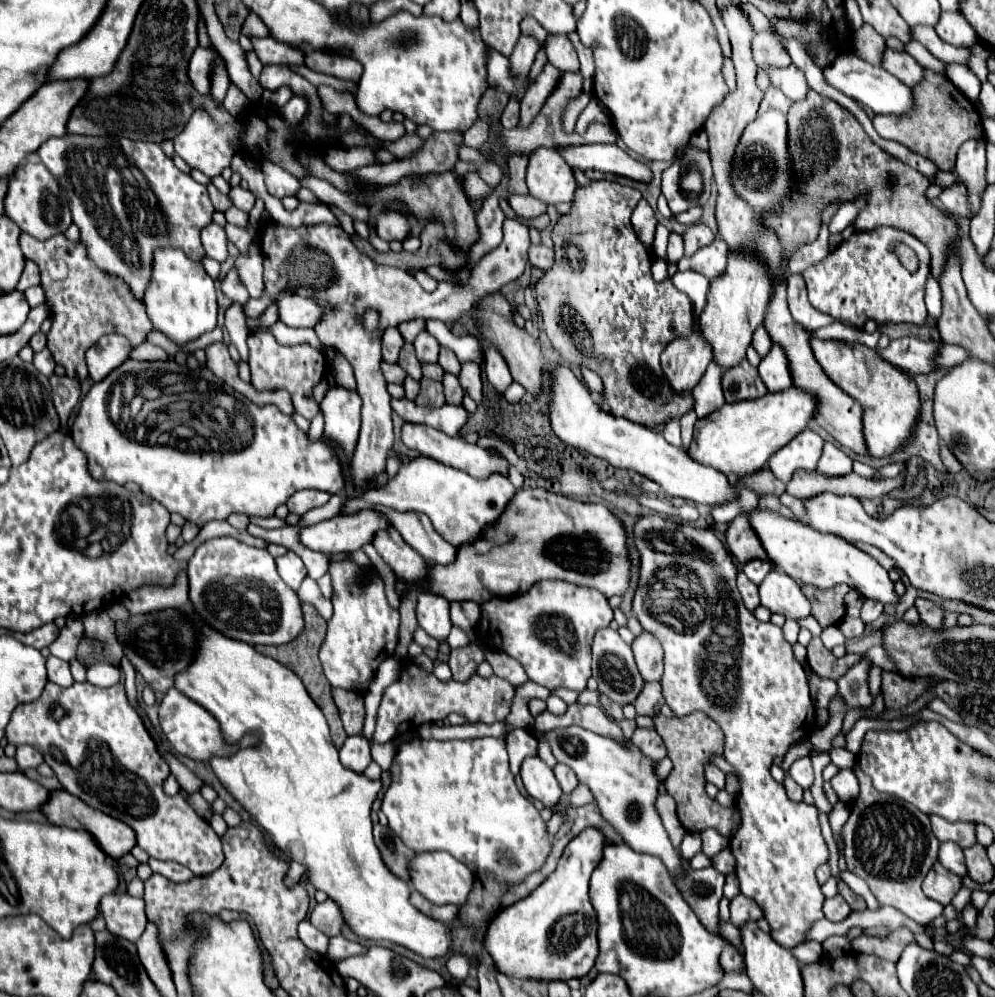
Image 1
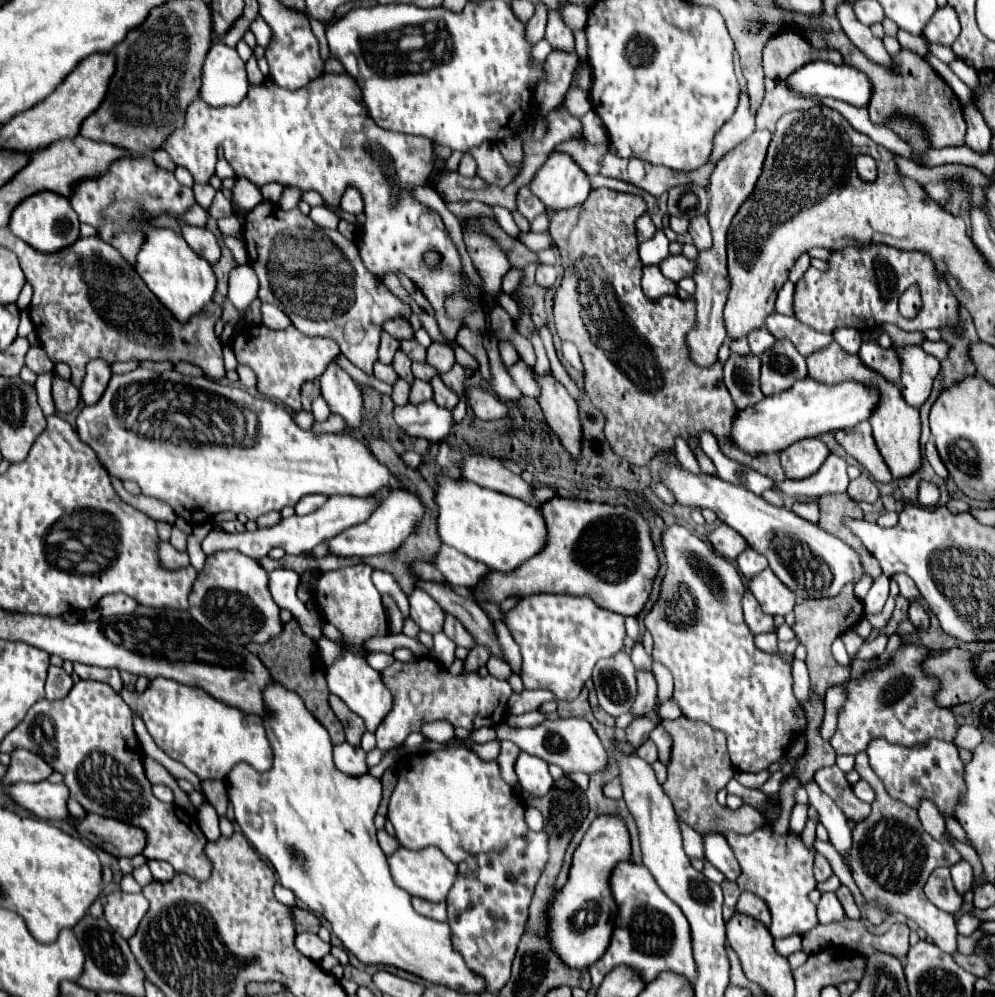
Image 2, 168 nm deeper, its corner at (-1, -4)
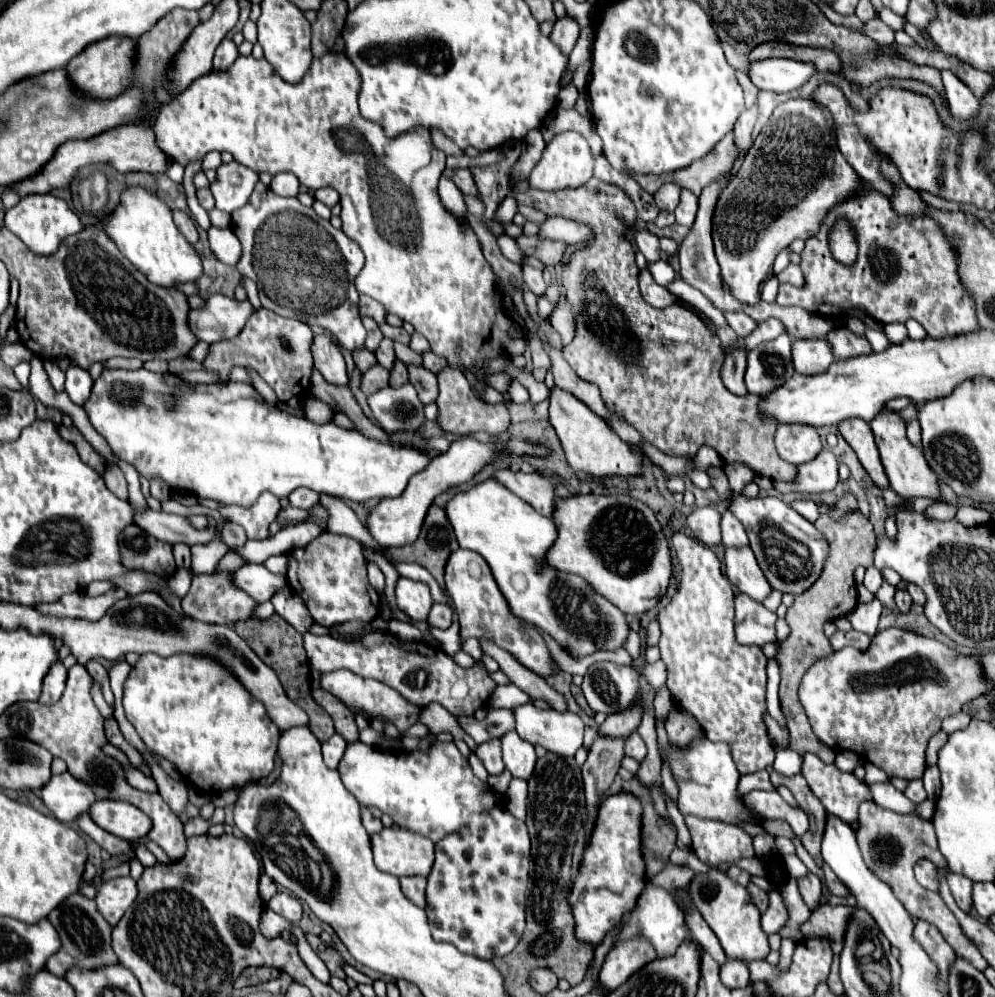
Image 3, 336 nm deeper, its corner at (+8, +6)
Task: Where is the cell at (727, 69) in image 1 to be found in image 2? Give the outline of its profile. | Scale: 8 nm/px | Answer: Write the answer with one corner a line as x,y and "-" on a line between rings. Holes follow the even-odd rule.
741,93
741,101
735,111
735,117
727,121
723,129
715,135
715,147
713,147
709,161
717,163
727,151
743,143
743,139
747,139
755,131
755,111
751,109
749,97
743,97
743,95
745,93

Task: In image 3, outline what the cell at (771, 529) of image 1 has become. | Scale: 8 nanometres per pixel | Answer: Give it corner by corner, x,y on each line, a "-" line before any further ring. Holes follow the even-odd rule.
732,493
726,511
742,521
750,547
762,567
770,585
780,593
804,593
810,589
822,575
824,563
830,553
826,537
816,529
814,523
806,521
790,505
778,497
746,497
742,493

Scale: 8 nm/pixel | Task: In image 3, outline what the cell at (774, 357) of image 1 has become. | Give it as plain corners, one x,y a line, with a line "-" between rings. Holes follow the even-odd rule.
782,333
778,339
748,353
748,369
744,379
750,393
764,395
794,375
790,349
792,341
786,333

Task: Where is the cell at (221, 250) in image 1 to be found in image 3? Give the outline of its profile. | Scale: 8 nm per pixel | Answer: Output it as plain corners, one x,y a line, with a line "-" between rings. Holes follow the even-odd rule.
174,211
174,223
176,223
176,227
178,227
178,231
192,243
192,245
196,245
198,243
198,229
196,229
196,225
194,225
194,221
184,213
184,211

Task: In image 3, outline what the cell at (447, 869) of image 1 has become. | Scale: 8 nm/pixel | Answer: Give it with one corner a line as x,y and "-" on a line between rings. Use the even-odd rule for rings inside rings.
384,827
372,837
374,863
394,877
428,877
434,865
434,843
406,829

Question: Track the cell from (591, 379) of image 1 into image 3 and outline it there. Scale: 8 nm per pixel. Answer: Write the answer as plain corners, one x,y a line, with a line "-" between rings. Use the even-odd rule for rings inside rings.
560,301
550,317
552,327
558,331
562,345
568,345
574,337
574,313
566,301

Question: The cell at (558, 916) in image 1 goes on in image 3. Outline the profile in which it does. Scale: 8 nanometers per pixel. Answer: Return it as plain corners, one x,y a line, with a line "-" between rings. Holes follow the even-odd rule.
618,793
606,797
590,831
584,847
578,875
574,877
568,893
568,907
574,915
574,935
580,943
592,947
622,921
622,917
634,907
644,887
644,861
640,857
640,801
630,793

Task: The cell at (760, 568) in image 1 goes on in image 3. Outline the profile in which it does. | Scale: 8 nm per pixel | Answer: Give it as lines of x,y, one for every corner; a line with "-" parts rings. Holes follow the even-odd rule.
730,513
722,515
722,543
726,547
734,547
734,549
750,545
748,535
744,531
744,525

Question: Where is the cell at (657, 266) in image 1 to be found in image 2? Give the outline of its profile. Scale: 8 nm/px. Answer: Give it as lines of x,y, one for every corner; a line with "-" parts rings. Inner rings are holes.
657,265
643,269
643,293
649,299
661,299
663,295
677,295
677,283
663,277

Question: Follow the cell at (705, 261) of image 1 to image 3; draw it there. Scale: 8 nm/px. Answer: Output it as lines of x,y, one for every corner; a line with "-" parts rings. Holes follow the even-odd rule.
646,229
644,231
636,231
634,233
634,243
644,253
644,257
646,257
648,263
660,261
660,245
658,245
654,233
650,233

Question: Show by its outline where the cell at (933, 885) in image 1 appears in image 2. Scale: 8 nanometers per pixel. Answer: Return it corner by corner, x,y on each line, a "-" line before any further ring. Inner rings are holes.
939,867
929,875
929,879
925,883
925,895
935,907
939,907
947,913
957,913
963,905
963,899
955,891
951,873
947,867

